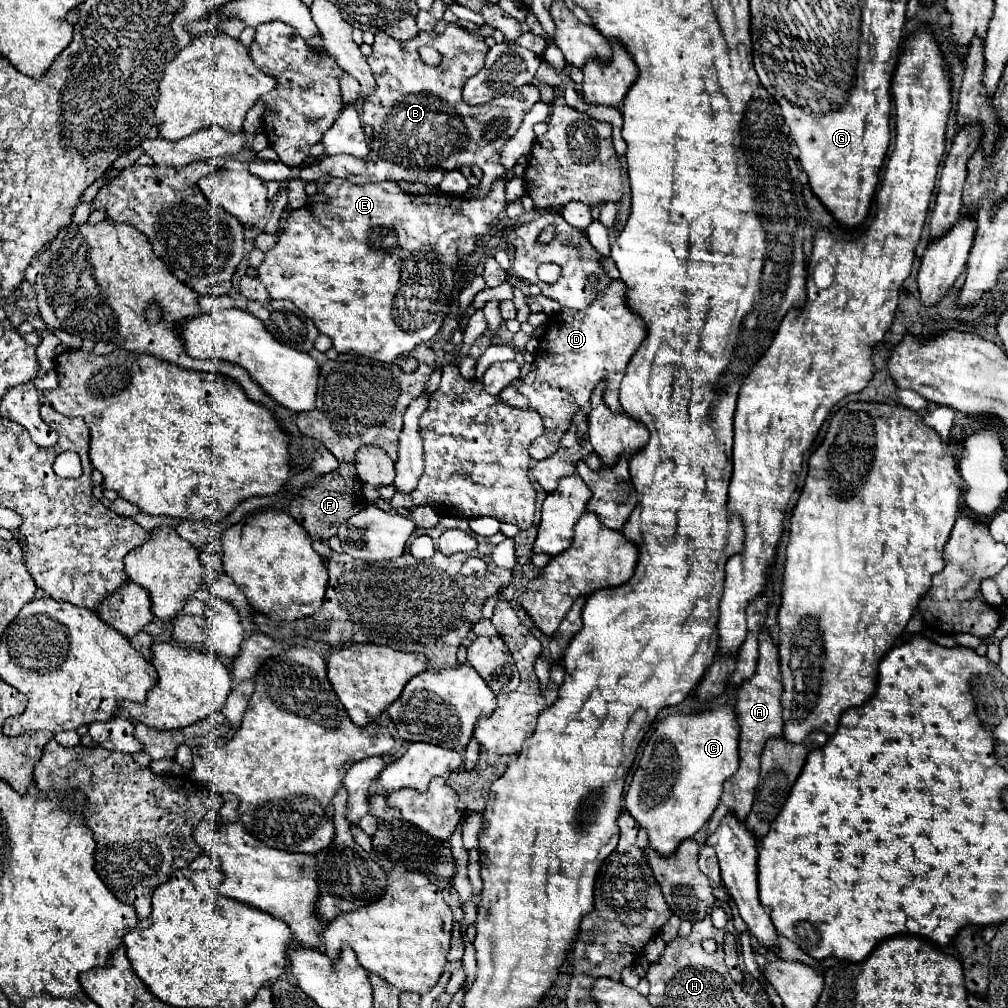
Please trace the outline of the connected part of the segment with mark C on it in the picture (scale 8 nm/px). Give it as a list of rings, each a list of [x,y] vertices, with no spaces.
[[[724,705],[718,707],[716,711],[704,711],[696,715],[684,713],[668,715],[664,721],[658,723],[658,727],[654,729],[644,747],[642,759],[638,763],[638,769],[634,771],[632,783],[624,797],[626,811],[636,819],[636,823],[642,829],[646,829],[648,845],[654,851],[658,851],[660,857],[670,857],[682,841],[694,837],[694,833],[700,831],[702,825],[712,817],[722,795],[722,783],[728,777],[732,777],[736,769],[738,769],[738,723],[732,707]]]

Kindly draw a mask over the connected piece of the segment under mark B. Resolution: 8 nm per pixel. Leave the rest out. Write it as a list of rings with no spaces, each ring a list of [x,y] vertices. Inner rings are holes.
[[[446,25],[446,31],[442,35],[436,35],[434,31],[420,31],[418,37],[400,43],[394,37],[386,33],[376,33],[372,43],[372,55],[368,57],[368,65],[372,67],[374,79],[376,79],[376,91],[362,103],[362,123],[372,125],[372,147],[368,161],[348,157],[348,155],[336,155],[336,157],[324,157],[320,161],[320,167],[330,173],[332,177],[348,177],[348,181],[356,185],[366,185],[372,181],[410,181],[410,183],[424,183],[438,187],[442,181],[442,173],[460,169],[462,165],[478,165],[484,171],[484,177],[480,181],[478,189],[470,189],[466,197],[478,197],[490,191],[490,185],[502,175],[500,165],[500,149],[504,143],[518,131],[520,123],[524,121],[524,115],[532,109],[532,105],[540,99],[540,91],[534,83],[528,83],[514,93],[508,93],[504,97],[496,97],[484,105],[466,105],[462,101],[462,87],[464,83],[474,77],[484,63],[484,57],[488,53],[488,47],[484,39],[478,33],[468,33],[456,25]],[[430,45],[438,49],[442,55],[442,63],[436,67],[424,65],[418,57],[418,47]]]

